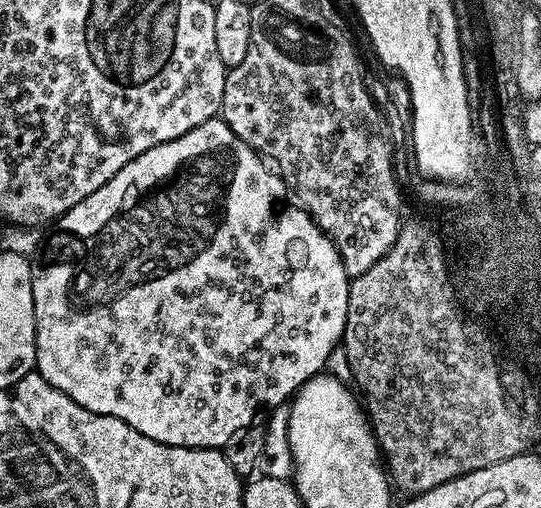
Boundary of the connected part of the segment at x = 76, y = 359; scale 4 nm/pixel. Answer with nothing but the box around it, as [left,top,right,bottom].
[33,117,351,448]

